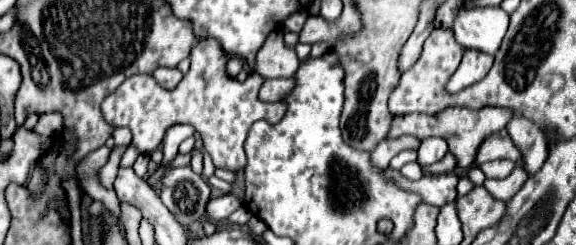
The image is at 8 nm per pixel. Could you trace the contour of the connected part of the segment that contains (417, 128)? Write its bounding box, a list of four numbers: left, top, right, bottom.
[389,106,513,168]

